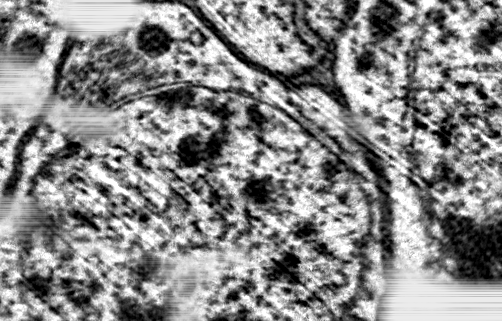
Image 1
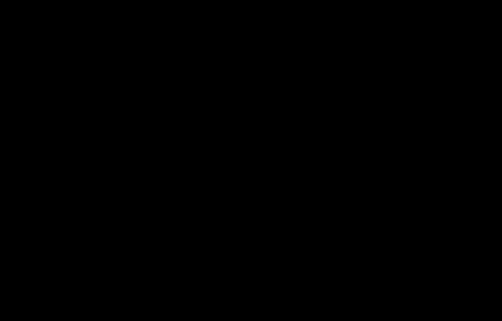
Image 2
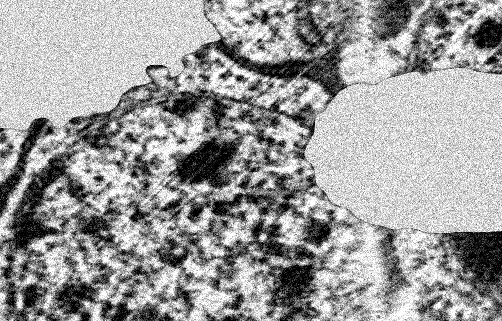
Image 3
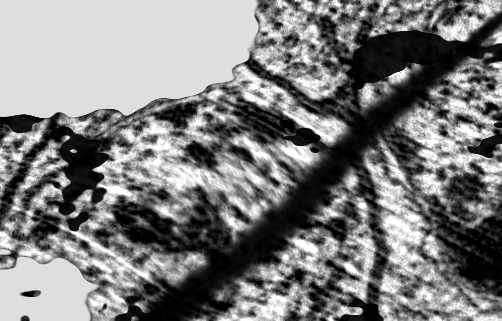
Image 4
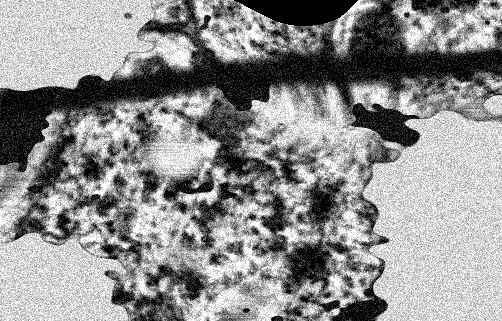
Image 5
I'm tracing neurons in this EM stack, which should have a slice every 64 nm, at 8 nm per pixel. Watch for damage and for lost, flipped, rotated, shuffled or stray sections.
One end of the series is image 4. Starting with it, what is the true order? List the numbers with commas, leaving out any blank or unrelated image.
4, 1, 3, 5

